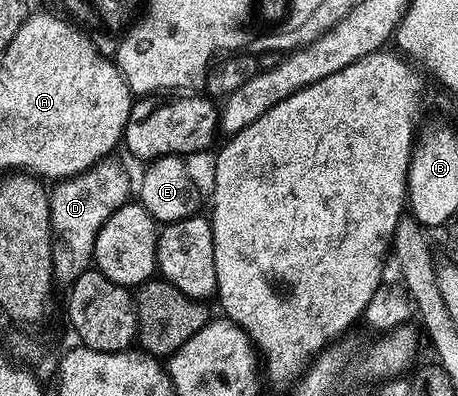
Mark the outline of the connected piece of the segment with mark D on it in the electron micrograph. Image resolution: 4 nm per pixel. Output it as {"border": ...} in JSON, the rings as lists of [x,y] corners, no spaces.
{"border":[[[101,161],[85,172],[74,174],[72,178],[60,181],[56,190],[50,191],[53,235],[51,255],[55,261],[55,278],[60,283],[73,283],[77,276],[88,269],[95,252],[97,232],[101,232],[105,220],[109,220],[117,208],[126,206],[132,197],[133,182],[127,179],[126,172],[117,163],[111,161]]]}

